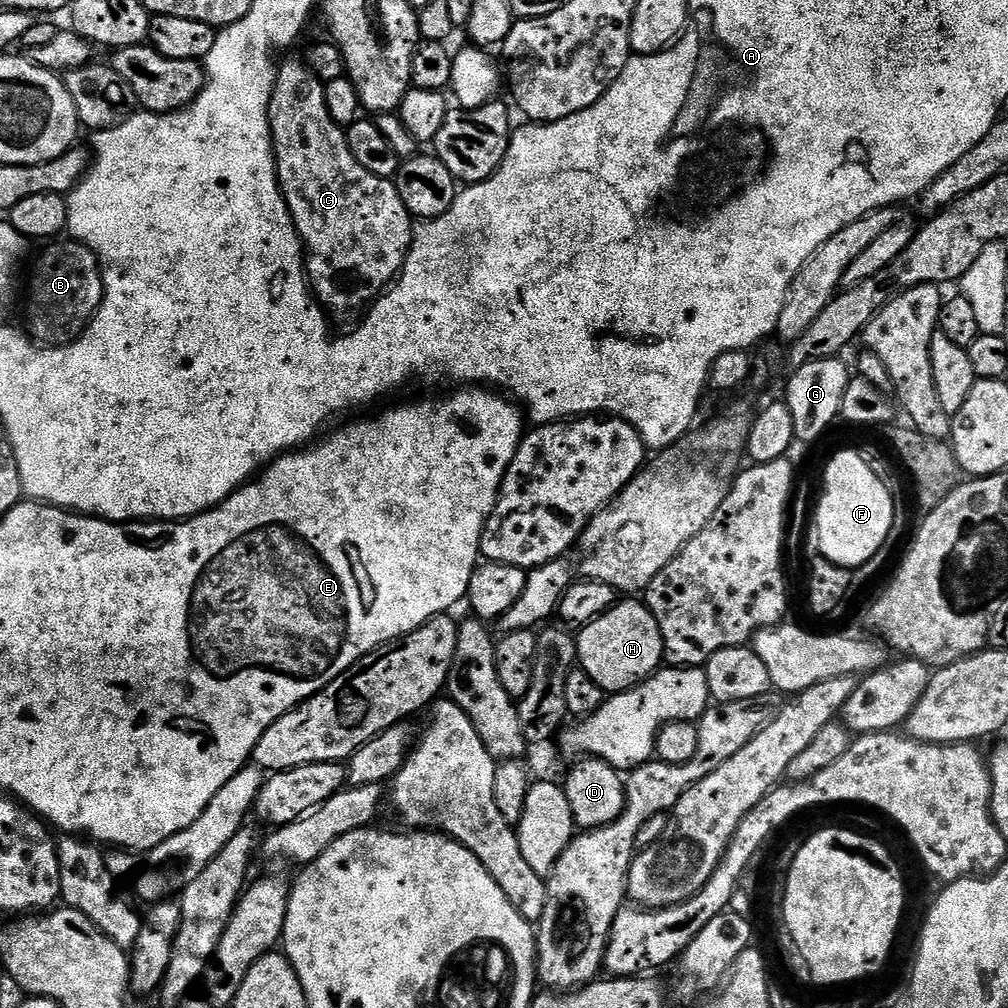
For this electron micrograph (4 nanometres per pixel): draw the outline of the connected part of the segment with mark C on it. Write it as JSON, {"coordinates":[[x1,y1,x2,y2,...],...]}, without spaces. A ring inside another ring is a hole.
{"coordinates":[[303,59,288,60,279,65,276,73,276,85,270,98,268,107,268,125,272,131,272,153,276,155,276,180,280,184,280,192,284,195,286,206,292,215,296,232,300,235,300,243,306,249,306,275,308,283,319,303,329,313,356,312,367,309,395,281,396,277,404,270,404,263,408,257,408,249,412,246,412,233,414,231,414,218,406,210,402,198,398,194,392,180,384,180,378,174,370,174,354,154,350,154,347,131,330,118,330,110,326,110,326,94,324,93,325,81,320,80]]}

